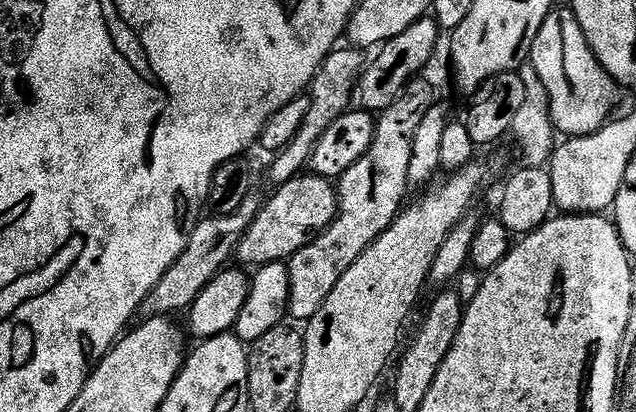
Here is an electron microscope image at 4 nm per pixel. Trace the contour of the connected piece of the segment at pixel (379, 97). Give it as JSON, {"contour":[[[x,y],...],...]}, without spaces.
{"contour":[[[434,17],[418,18],[401,36],[393,36],[393,40],[384,42],[374,51],[375,59],[362,67],[357,81],[355,81],[354,105],[360,110],[368,112],[382,112],[387,110],[399,99],[399,95],[407,88],[412,78],[422,75],[427,61],[435,54],[435,45],[439,42],[441,31]]]}

